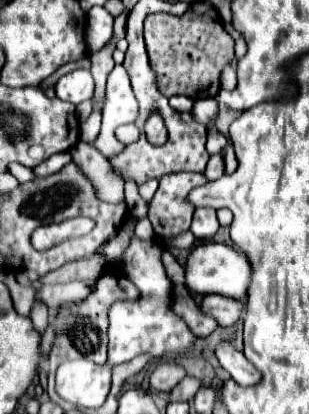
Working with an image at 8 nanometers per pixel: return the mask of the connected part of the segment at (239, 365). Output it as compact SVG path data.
M224 341L218 345L216 357L218 357L220 365L232 375L232 379L238 385L252 387L262 381L262 375L258 373L258 369L244 357L244 353L236 351L236 347L232 347L230 341Z

